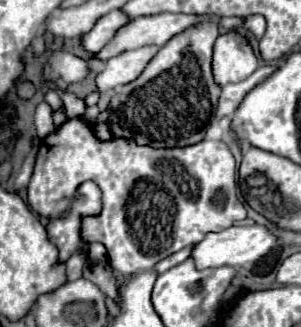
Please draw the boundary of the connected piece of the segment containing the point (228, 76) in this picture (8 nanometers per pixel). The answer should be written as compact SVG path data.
M222 33L214 43L212 73L218 87L238 83L258 69L258 57L250 41L240 33Z

